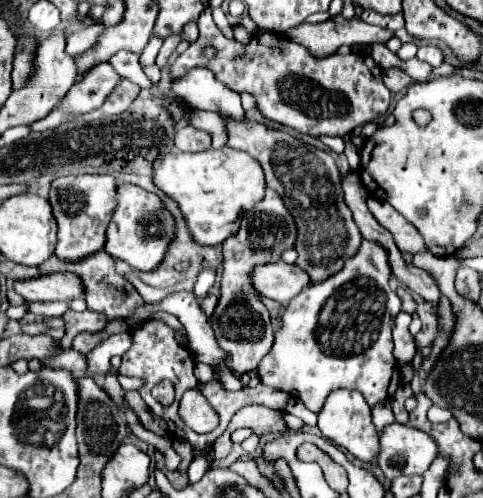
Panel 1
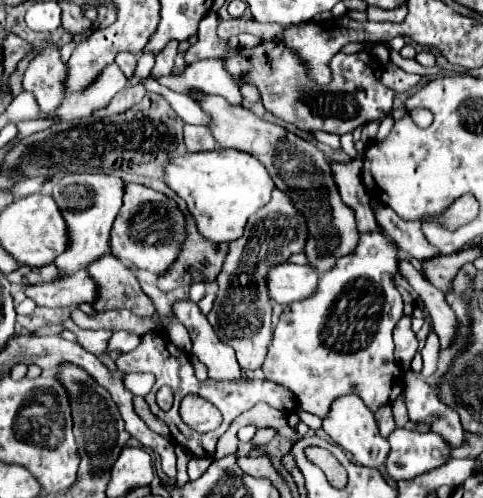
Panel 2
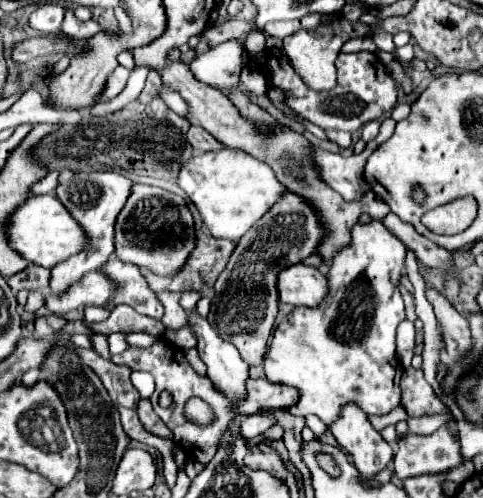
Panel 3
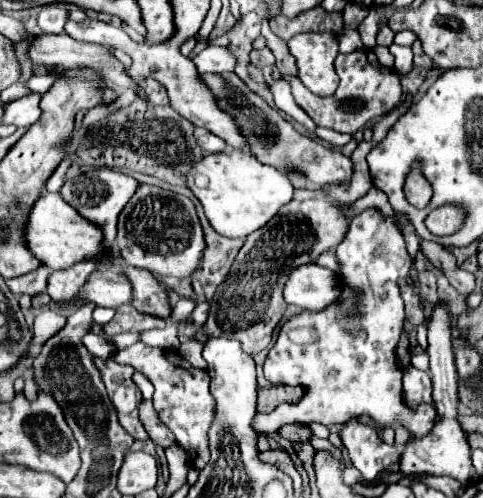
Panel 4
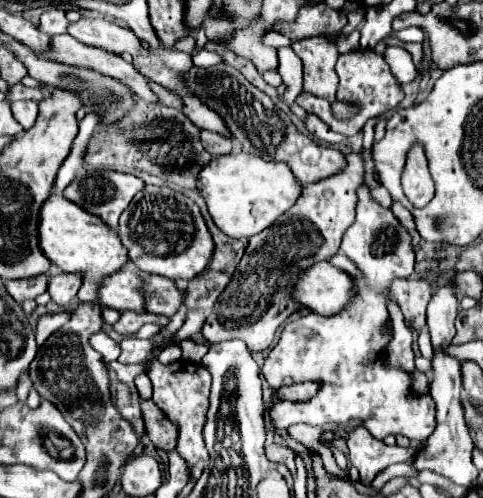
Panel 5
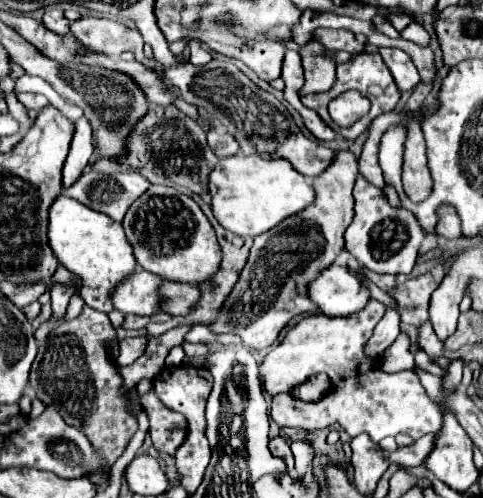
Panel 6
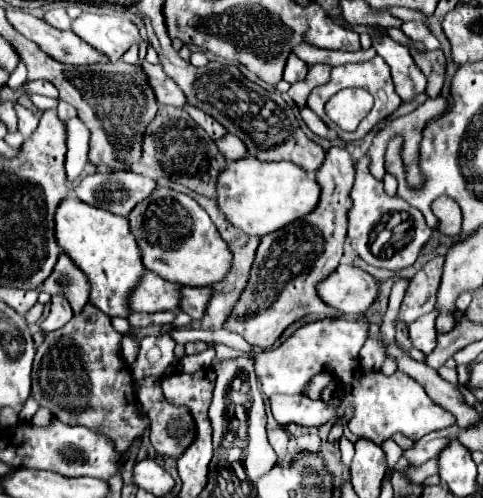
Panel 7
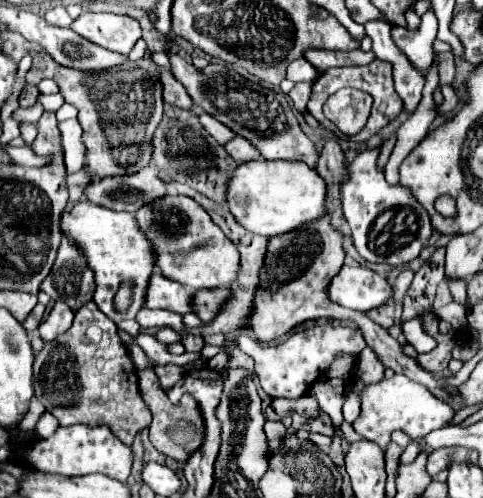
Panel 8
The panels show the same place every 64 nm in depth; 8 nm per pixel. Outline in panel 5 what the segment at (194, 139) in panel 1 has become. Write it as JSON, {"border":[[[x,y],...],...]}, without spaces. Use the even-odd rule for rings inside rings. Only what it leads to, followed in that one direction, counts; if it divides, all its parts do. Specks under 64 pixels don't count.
{"border":[[[202,130],[200,132],[200,140],[204,144],[204,148],[208,148],[208,152],[212,156],[218,156],[218,154],[228,154],[232,150],[232,140],[224,138],[224,136],[218,136],[218,134],[212,134],[208,130]]]}

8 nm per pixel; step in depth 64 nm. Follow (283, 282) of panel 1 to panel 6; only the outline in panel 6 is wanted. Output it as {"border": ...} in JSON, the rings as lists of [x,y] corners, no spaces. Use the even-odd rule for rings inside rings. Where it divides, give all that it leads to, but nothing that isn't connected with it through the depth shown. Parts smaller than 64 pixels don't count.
{"border":[[[330,264],[310,284],[308,298],[324,316],[346,316],[358,312],[368,302],[368,288],[360,276],[346,266]]]}

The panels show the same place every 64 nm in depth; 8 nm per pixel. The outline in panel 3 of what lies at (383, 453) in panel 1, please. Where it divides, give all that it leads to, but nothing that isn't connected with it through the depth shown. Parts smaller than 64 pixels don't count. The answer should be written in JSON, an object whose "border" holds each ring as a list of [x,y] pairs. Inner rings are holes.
{"border":[[[446,426],[438,428],[430,436],[404,434],[396,440],[398,450],[394,454],[394,474],[400,480],[420,474],[446,472],[462,462],[458,438],[448,432]]]}

